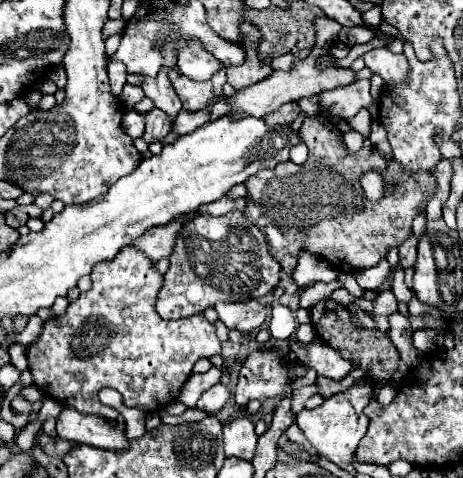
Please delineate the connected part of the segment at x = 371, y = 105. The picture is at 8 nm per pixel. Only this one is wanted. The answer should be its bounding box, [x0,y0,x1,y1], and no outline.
[316,79,380,119]

